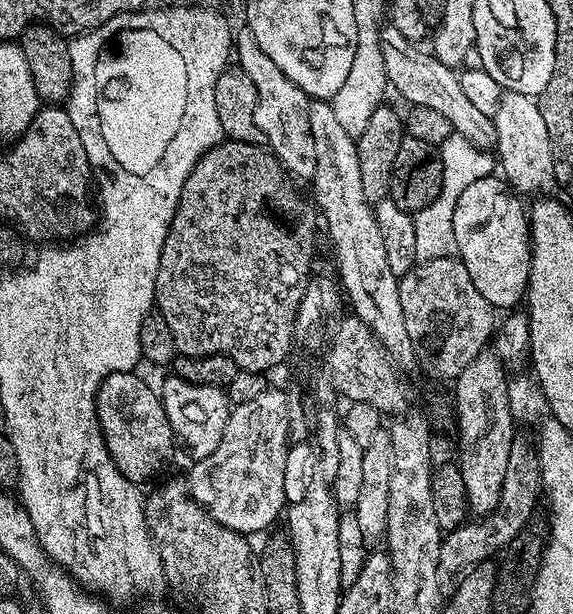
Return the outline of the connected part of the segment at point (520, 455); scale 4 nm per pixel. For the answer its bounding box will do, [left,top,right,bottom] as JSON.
[437,440,542,596]

